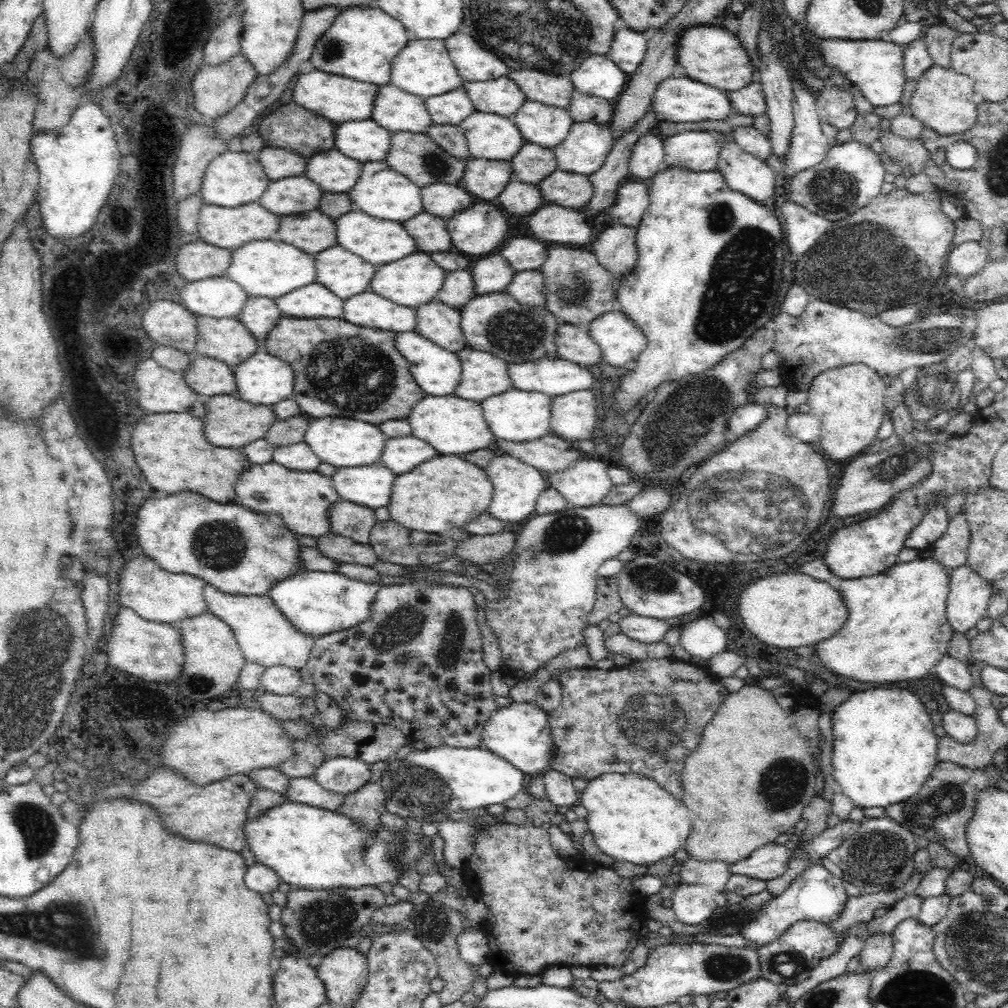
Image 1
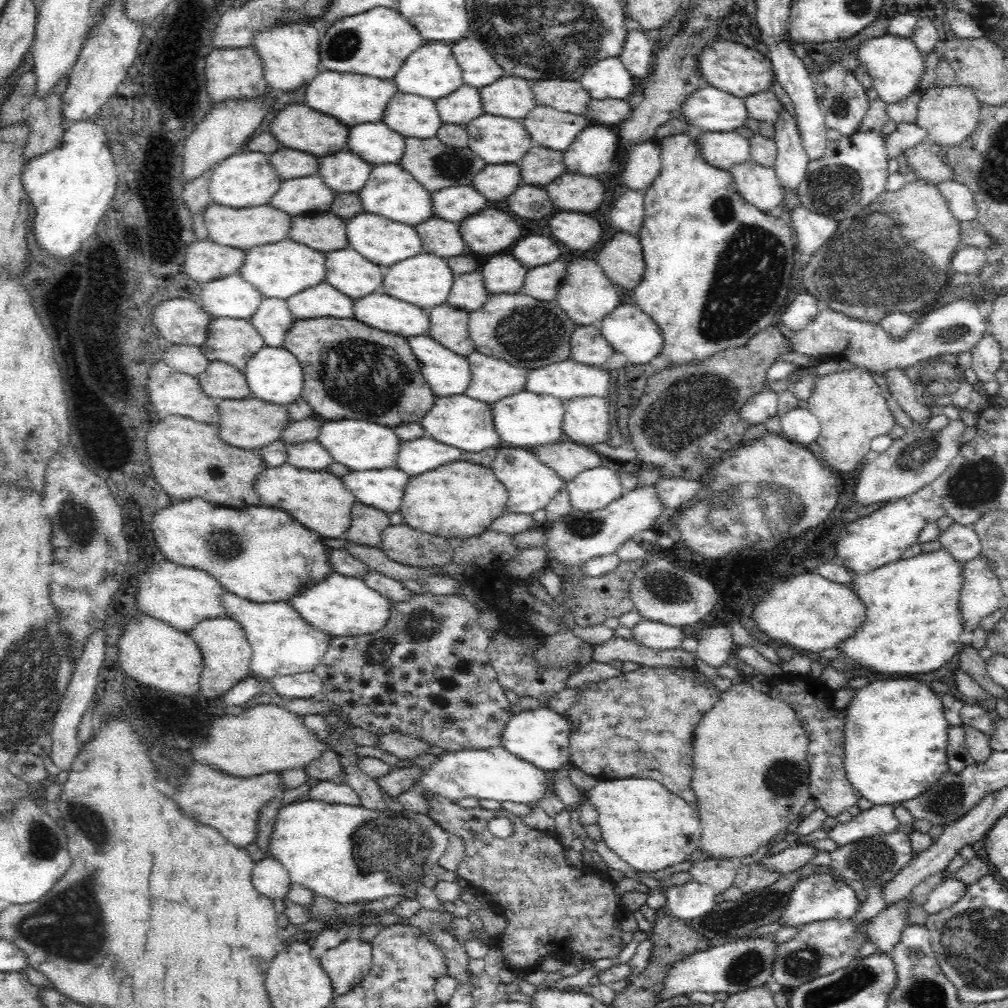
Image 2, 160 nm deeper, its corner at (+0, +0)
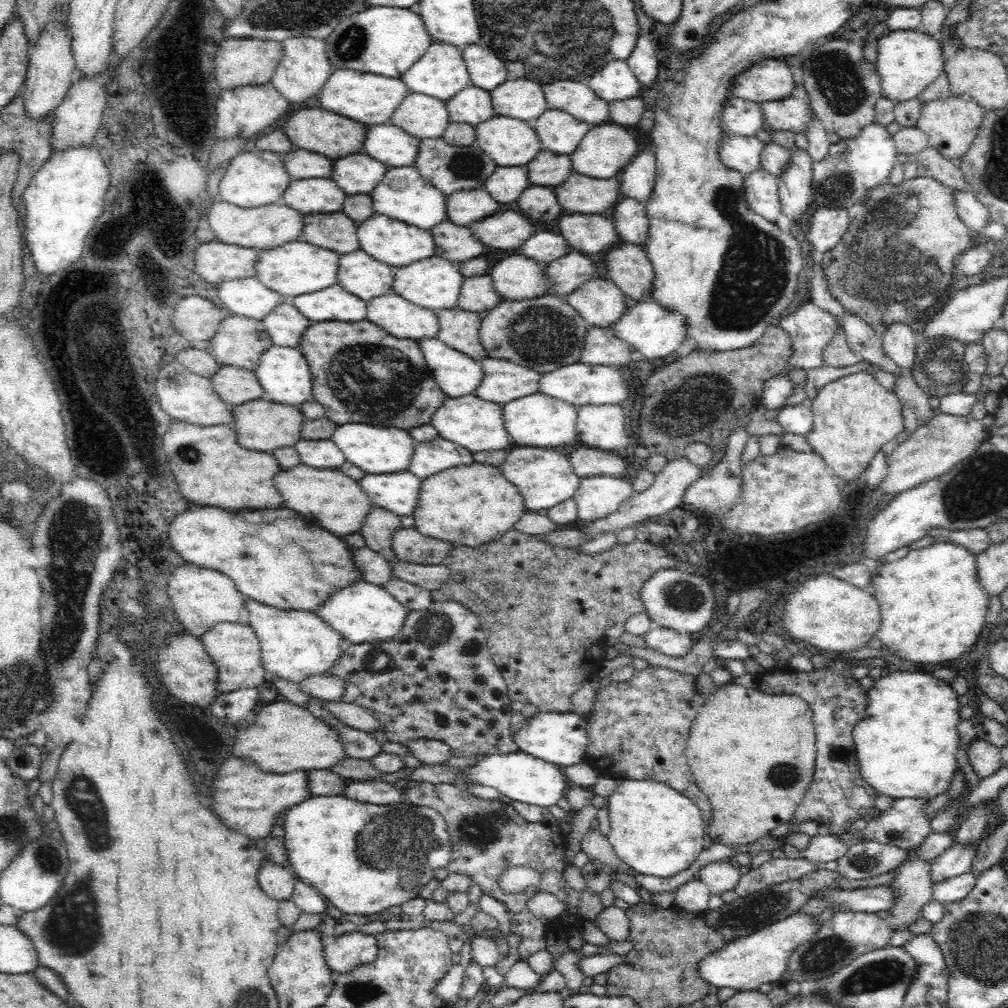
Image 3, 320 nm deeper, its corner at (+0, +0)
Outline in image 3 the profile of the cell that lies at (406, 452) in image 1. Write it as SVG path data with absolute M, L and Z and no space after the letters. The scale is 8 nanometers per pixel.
M438 437L415 444L409 471L424 480L437 472L474 463L473 452L459 444Z

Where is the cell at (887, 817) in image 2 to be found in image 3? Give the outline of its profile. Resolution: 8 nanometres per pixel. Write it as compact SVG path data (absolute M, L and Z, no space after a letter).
M895 799L892 807L868 822L862 838L904 850L920 847L932 833L932 816L924 812L930 799Z

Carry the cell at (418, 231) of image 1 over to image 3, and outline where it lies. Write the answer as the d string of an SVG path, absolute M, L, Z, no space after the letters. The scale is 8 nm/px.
M446 220L431 228L435 255L455 264L490 256L489 249L471 235L469 227L460 227Z

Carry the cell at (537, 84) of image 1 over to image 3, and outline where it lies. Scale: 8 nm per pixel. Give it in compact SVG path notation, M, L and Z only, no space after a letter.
M559 80L544 85L543 91L549 109L567 112L591 128L611 122L609 103L596 96L589 84Z

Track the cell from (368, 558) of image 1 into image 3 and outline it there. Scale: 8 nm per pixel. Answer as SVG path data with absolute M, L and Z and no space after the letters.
M382 549L381 553L391 562L393 568L393 575L396 579L409 582L433 591L440 586L444 586L450 571L440 563L438 565L419 565L416 563L407 563L400 560L395 552L390 549Z

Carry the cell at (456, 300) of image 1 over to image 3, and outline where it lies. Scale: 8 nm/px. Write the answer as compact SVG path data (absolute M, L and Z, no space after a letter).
M475 276L465 279L458 297L458 308L468 312L485 314L500 304L502 296L495 289L491 276Z

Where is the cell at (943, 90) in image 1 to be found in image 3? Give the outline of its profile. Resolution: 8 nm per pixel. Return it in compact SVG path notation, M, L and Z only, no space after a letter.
M967 94L928 101L922 107L917 127L929 135L929 144L932 148L939 151L945 159L957 163L971 147L987 111Z

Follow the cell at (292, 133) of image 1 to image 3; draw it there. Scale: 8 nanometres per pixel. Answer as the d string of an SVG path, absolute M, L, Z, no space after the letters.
M311 107L294 112L282 129L285 135L292 141L292 144L298 146L298 149L320 153L329 159L335 160L344 158L352 153L362 152L365 135L369 128L369 125L346 119L345 116L337 115L323 108Z

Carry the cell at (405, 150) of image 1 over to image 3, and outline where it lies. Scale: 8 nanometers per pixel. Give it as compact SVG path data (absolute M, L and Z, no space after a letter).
M443 138L421 140L414 166L429 183L446 196L461 189L482 188L485 180L498 168L494 160L478 147L476 142L468 146L452 146Z

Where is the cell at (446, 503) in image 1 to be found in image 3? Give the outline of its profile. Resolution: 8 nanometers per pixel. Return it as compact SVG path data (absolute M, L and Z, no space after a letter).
M478 463L449 468L421 480L420 496L413 509L417 531L424 536L472 548L504 536L528 512L520 492L499 467Z

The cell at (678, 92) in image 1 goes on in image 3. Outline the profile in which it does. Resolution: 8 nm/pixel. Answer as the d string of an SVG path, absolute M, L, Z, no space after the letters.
M730 96L721 109L721 130L726 135L754 136L765 123L759 103Z

